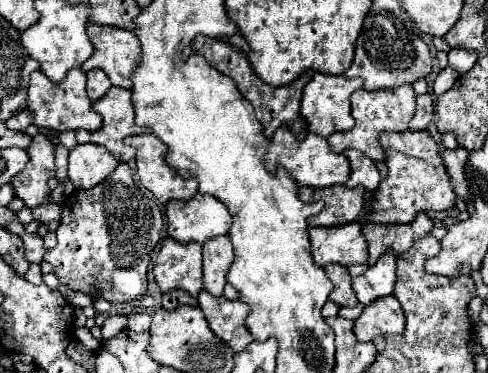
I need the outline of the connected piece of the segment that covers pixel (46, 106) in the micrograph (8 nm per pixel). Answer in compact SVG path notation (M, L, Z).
M73 68L67 78L59 84L51 82L41 70L35 70L31 74L31 82L29 82L29 96L27 96L27 108L33 112L35 116L35 126L39 128L53 128L59 132L65 130L97 130L101 128L101 116L97 116L97 112L93 112L91 102L87 100L87 92L85 92L85 72L81 68Z

